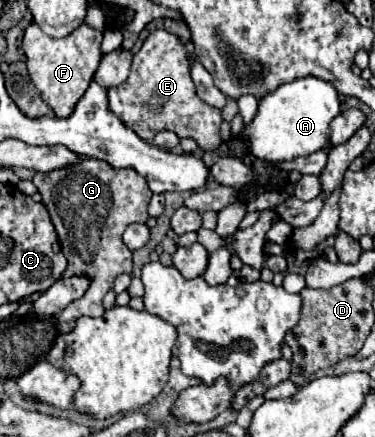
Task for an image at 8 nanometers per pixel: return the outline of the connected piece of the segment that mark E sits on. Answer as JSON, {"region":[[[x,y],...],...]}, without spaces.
{"region":[[[165,30],[151,32],[141,50],[133,56],[129,78],[117,88],[109,88],[109,108],[145,142],[151,142],[161,130],[171,130],[179,138],[193,138],[199,148],[211,152],[221,144],[219,126],[223,118],[219,110],[211,108],[197,96],[187,60],[191,54],[191,42],[183,46],[177,36]]]}

